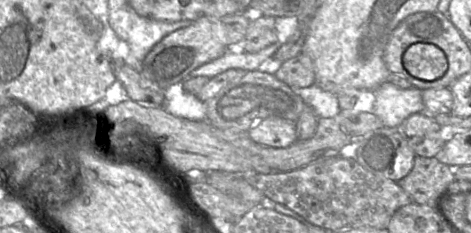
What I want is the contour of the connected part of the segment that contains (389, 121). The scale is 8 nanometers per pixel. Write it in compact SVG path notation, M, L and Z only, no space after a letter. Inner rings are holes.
M384 82L374 90L375 114L387 128L400 128L404 120L414 113L424 112L422 90L412 87L401 89L390 82Z

